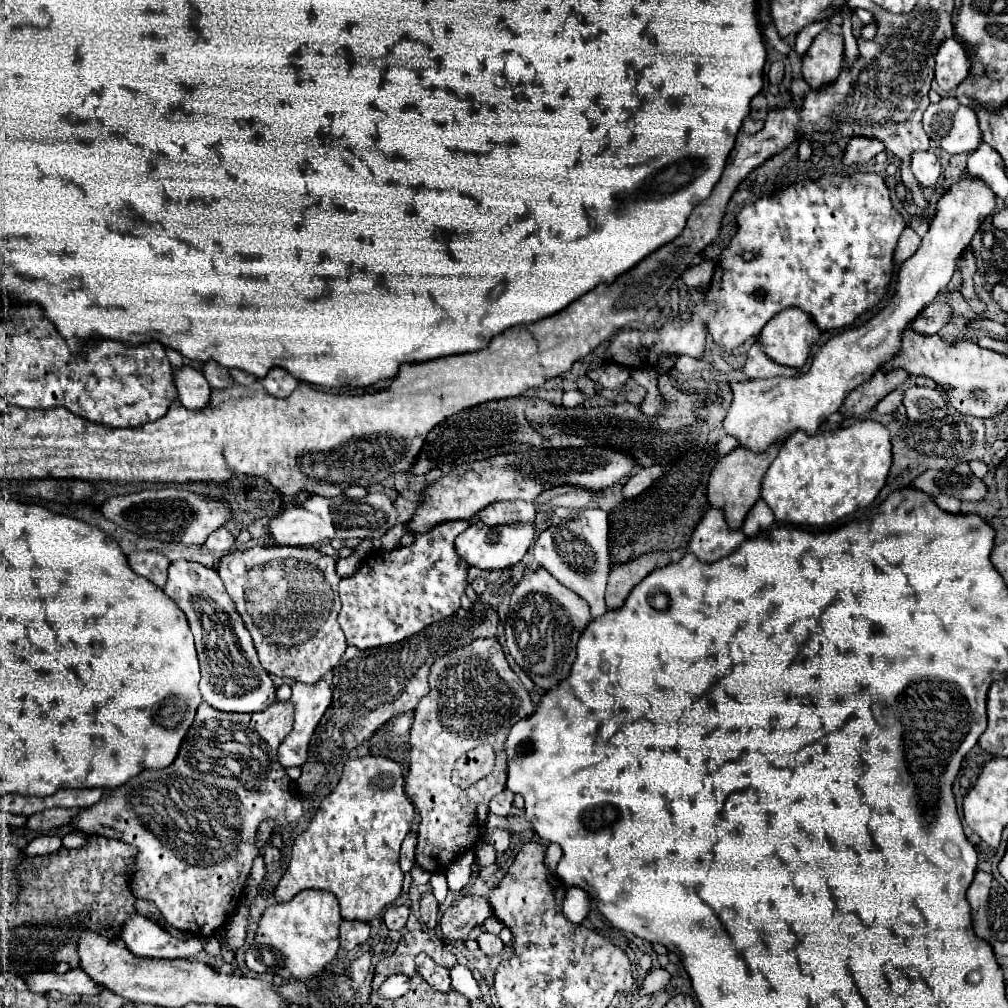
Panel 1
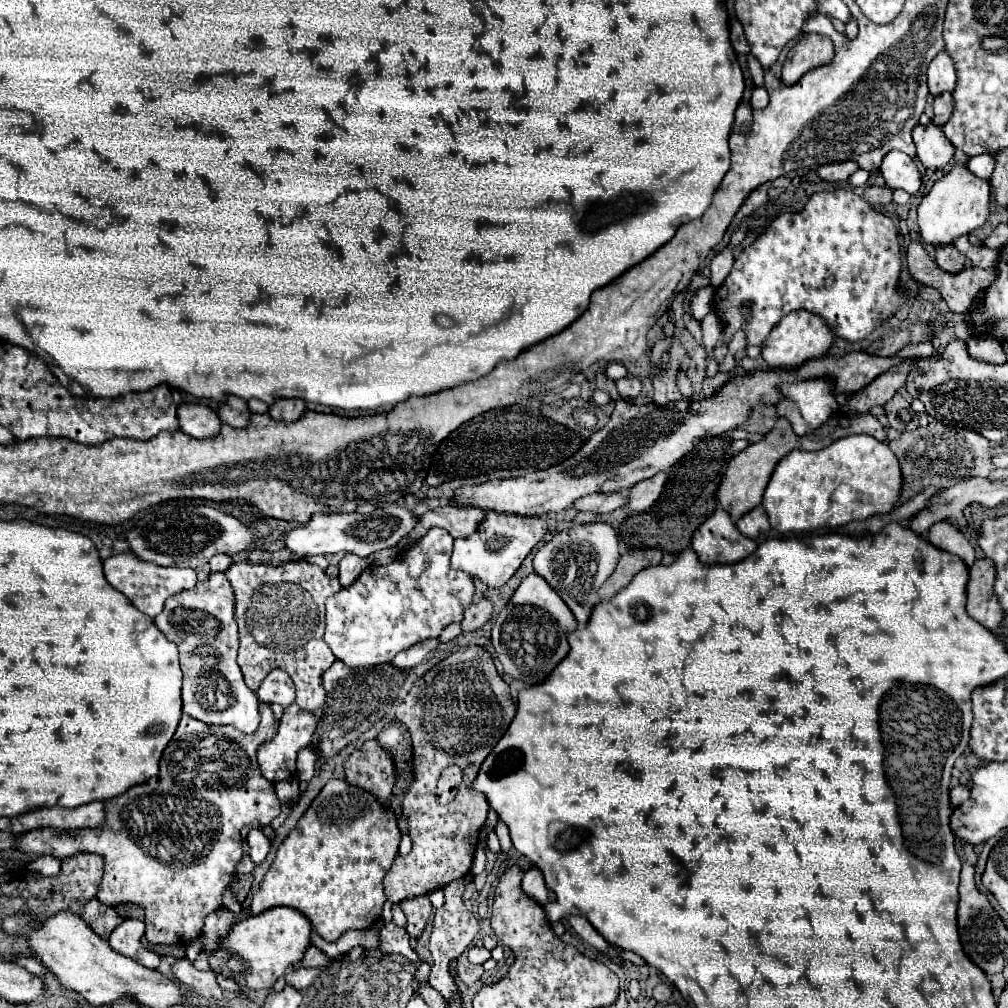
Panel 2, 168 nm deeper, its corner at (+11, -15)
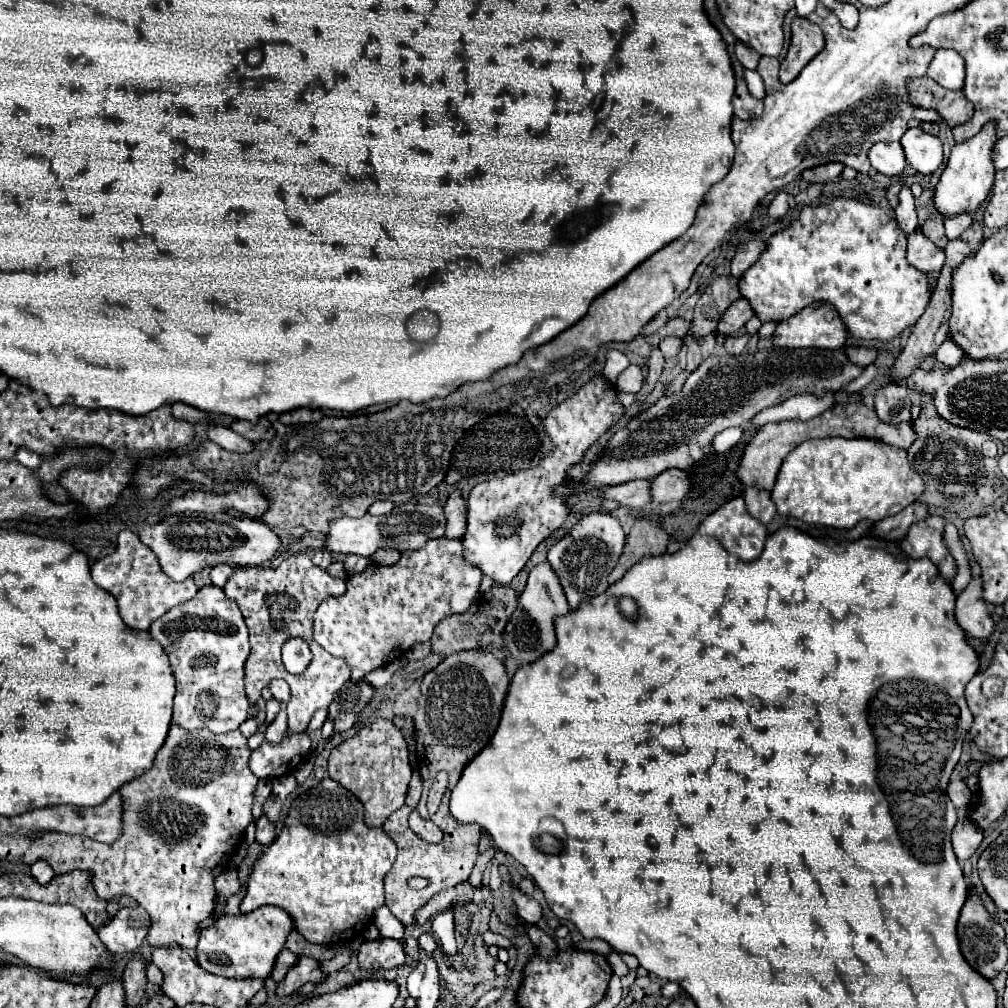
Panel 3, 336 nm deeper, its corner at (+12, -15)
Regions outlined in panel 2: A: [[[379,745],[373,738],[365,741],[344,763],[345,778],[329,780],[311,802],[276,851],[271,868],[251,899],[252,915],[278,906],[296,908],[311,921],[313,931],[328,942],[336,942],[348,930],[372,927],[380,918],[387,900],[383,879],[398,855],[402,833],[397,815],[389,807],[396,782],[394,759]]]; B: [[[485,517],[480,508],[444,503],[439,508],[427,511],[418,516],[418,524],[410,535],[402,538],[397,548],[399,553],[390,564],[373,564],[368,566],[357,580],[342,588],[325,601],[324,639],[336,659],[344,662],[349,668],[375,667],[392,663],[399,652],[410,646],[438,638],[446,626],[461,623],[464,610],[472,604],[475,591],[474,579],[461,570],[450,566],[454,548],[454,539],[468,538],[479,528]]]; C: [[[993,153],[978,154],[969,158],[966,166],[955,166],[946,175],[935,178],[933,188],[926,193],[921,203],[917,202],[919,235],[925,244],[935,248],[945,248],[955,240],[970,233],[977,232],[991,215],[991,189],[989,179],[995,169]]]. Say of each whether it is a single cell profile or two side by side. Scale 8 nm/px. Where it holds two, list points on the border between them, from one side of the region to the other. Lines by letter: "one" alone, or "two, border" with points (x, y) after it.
A: two, border (343, 779), (355, 786), (370, 791), (381, 802), (388, 805)
B: two, border (453, 539), (441, 527), (433, 526), (414, 543), (399, 550)
C: two, border (965, 167), (977, 176), (988, 182)

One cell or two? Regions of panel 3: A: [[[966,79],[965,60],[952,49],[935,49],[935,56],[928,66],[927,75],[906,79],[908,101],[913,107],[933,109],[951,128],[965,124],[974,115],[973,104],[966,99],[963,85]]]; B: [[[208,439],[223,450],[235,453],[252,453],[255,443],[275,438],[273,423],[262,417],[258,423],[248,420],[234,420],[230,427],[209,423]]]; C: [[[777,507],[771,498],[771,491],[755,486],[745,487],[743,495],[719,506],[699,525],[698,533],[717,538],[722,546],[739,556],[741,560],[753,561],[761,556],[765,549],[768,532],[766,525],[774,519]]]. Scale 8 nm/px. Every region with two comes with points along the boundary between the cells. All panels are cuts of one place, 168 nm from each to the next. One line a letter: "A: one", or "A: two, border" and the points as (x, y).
A: two, border (927, 76), (948, 89), (962, 89)
B: two, border (230, 426), (238, 434), (255, 442)
C: two, border (743, 495), (746, 510), (765, 525)

